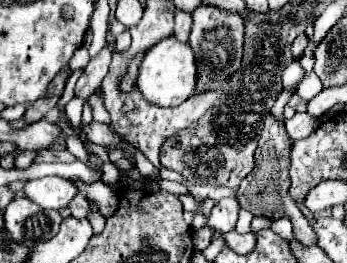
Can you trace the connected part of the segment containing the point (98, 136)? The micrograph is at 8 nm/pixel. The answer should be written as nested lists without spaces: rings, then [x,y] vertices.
[[[91,122],[87,126],[81,124],[81,130],[87,134],[87,138],[99,146],[107,146],[109,150],[115,148],[115,144],[121,142],[121,138],[111,130],[111,126],[101,124],[101,122]]]

